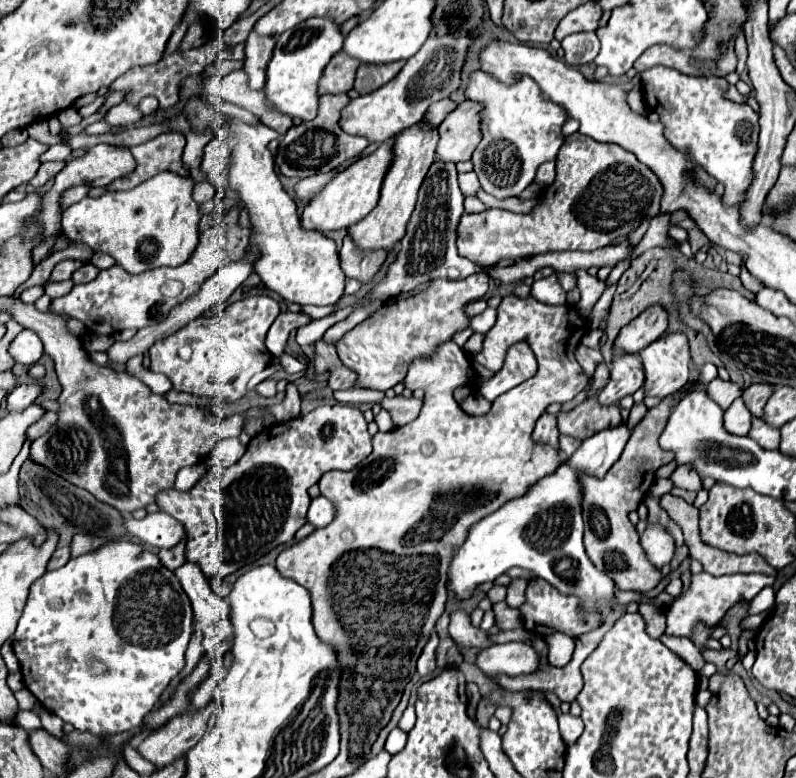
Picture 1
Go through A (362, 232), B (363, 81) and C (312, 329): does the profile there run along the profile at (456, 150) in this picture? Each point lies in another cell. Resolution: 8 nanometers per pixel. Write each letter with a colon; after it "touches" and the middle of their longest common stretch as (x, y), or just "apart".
A: touches (437, 143)
B: apart
C: touches (446, 161)

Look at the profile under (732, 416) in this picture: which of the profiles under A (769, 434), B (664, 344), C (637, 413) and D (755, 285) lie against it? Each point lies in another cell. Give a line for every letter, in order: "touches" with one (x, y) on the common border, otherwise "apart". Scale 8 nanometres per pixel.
A: touches (749, 425)
B: apart
C: apart
D: apart

